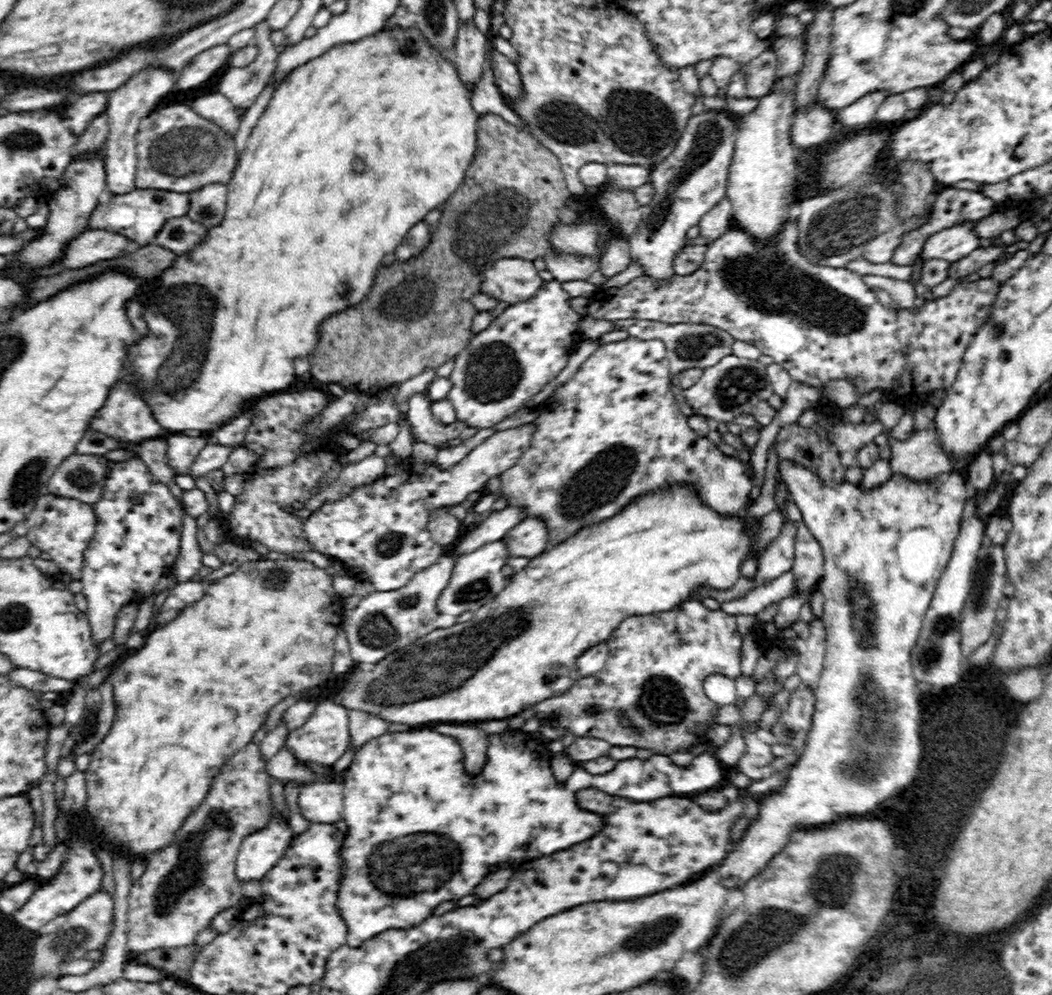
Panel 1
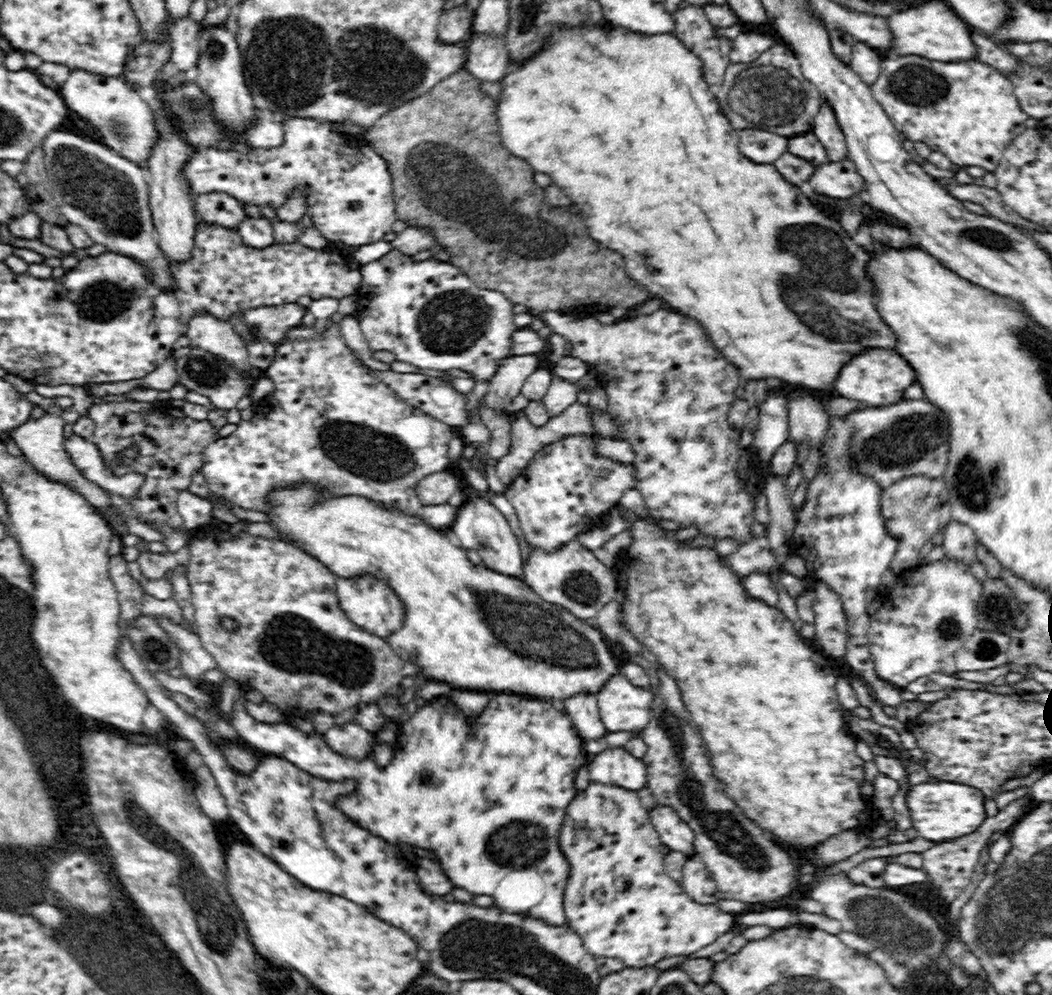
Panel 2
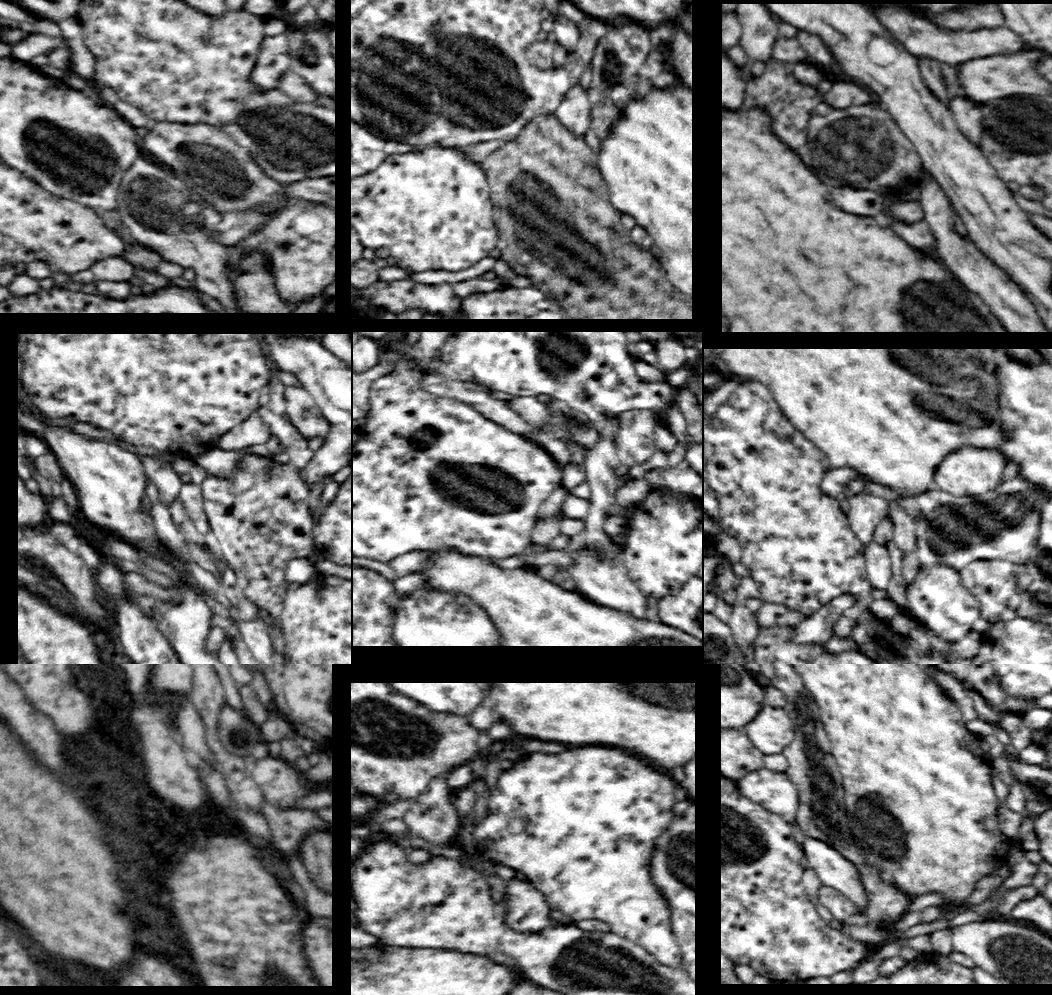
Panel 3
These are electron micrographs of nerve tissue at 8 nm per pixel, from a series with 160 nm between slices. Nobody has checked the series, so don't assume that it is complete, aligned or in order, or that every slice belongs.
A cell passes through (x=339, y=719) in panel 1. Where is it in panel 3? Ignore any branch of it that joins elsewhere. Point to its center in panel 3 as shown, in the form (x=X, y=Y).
(x=771, y=730)

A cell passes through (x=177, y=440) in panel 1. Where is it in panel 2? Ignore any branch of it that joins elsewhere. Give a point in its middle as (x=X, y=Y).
(x=806, y=424)

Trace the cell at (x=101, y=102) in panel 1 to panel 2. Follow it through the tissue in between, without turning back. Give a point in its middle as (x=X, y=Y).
(x=866, y=65)

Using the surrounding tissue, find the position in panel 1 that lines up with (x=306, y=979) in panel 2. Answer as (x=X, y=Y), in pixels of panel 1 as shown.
(x=634, y=993)

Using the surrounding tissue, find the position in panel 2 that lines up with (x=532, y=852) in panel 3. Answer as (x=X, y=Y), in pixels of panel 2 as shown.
(x=429, y=818)

